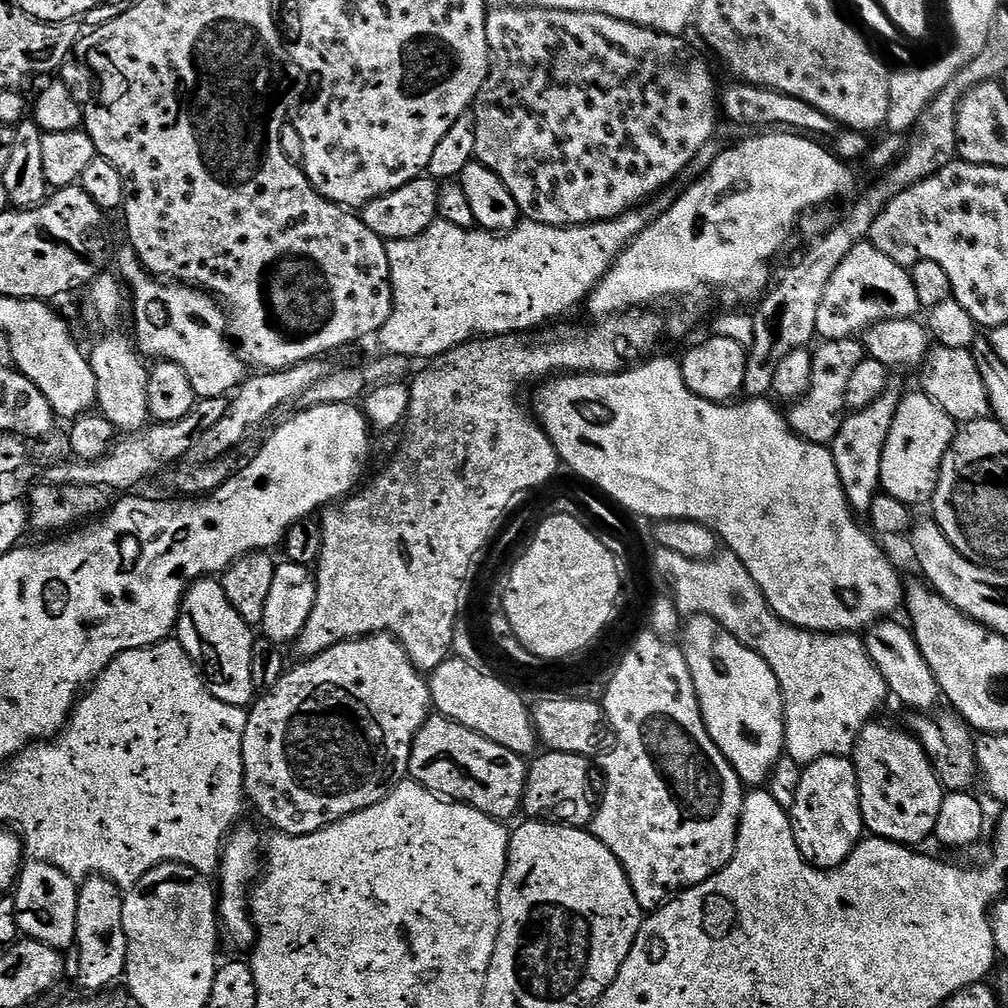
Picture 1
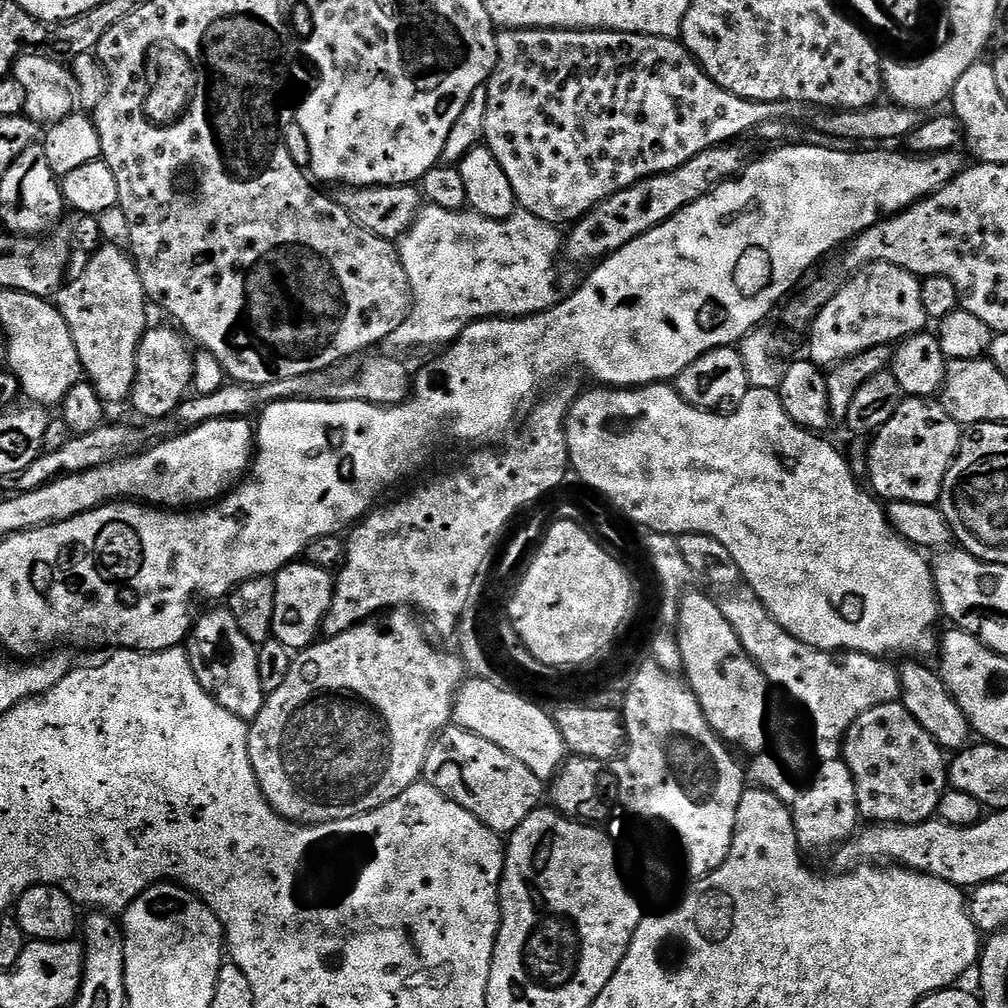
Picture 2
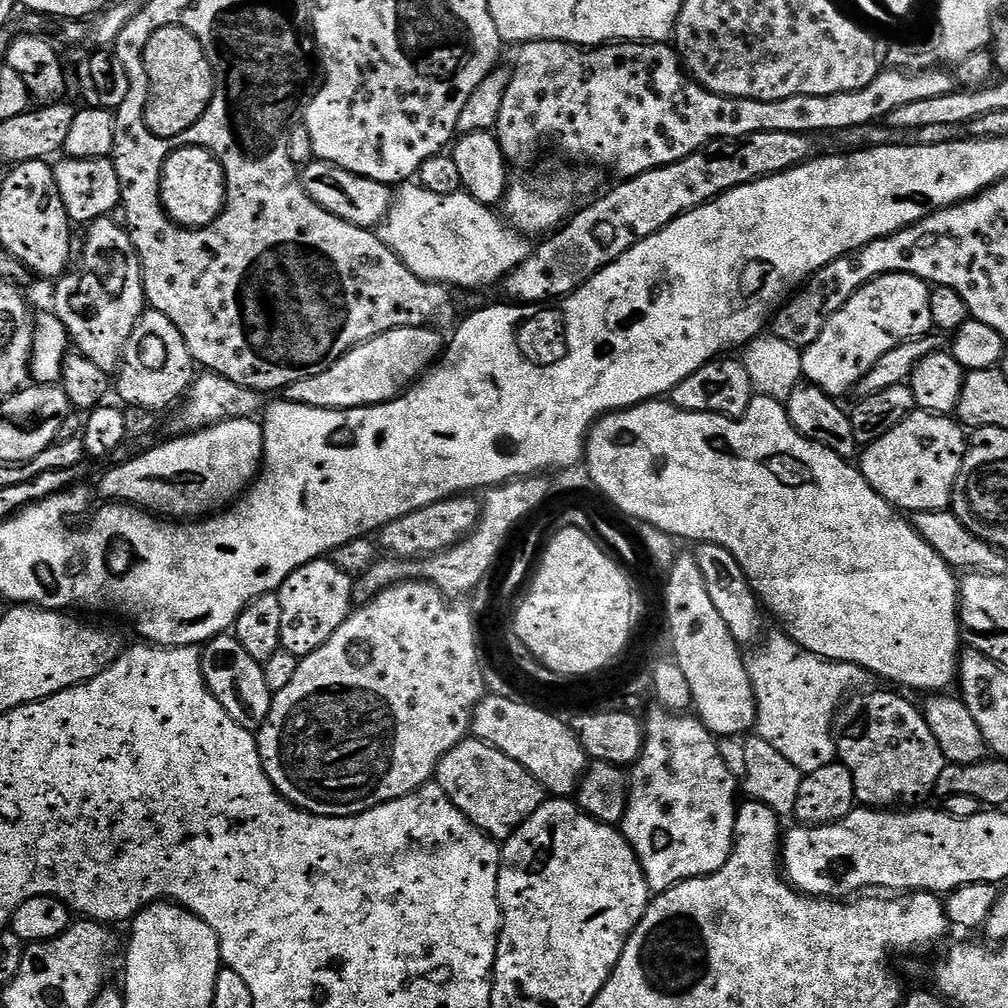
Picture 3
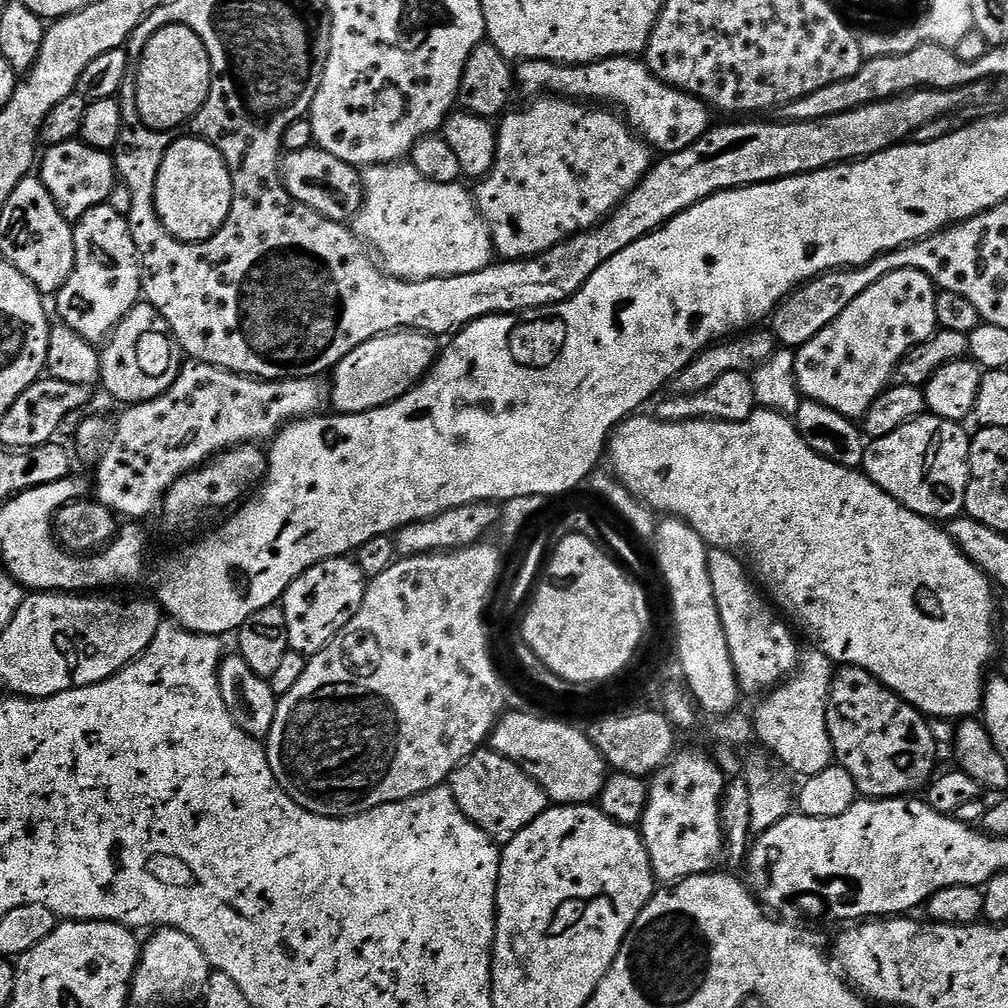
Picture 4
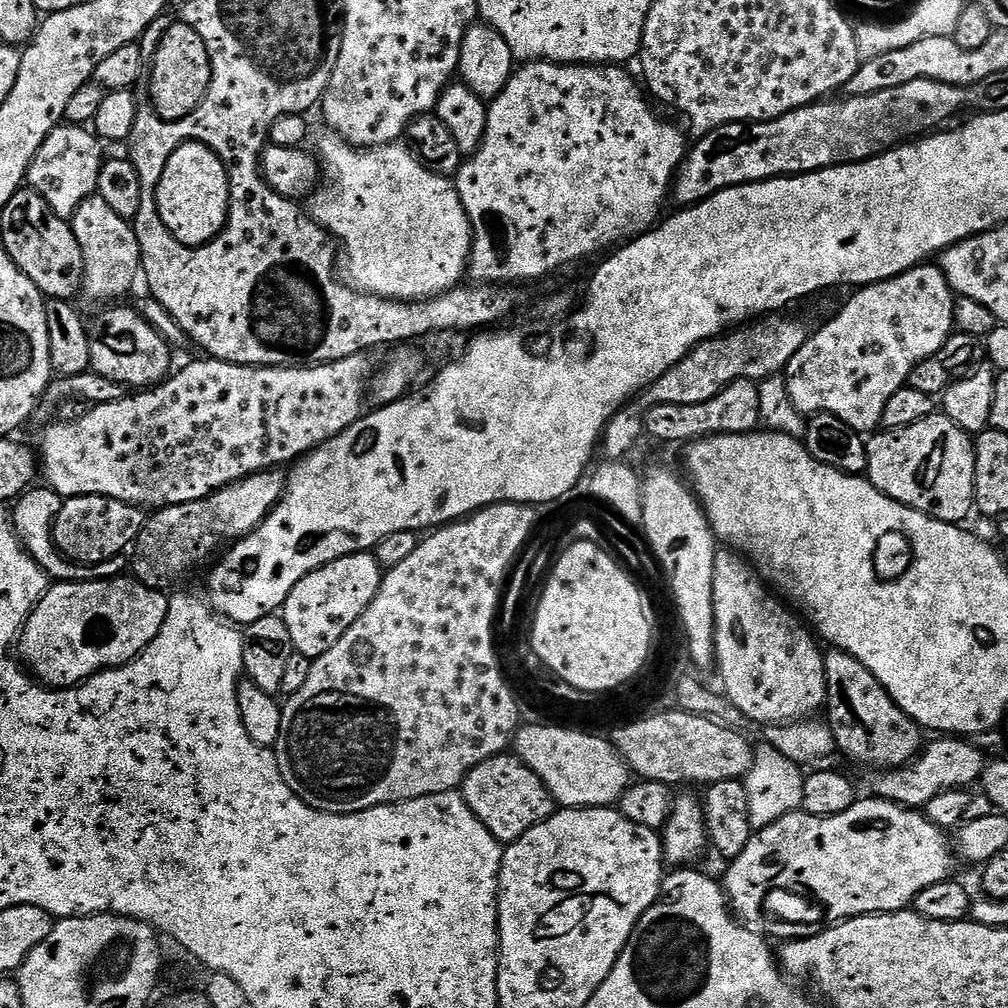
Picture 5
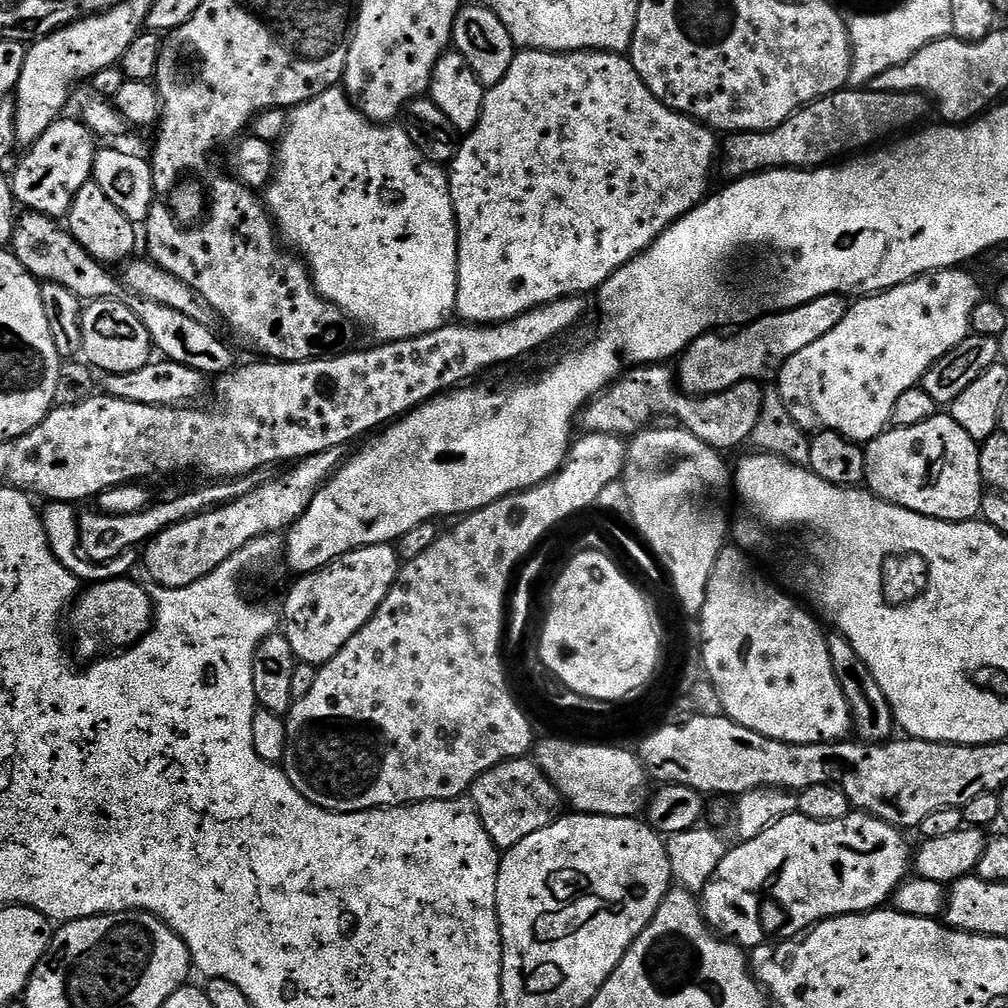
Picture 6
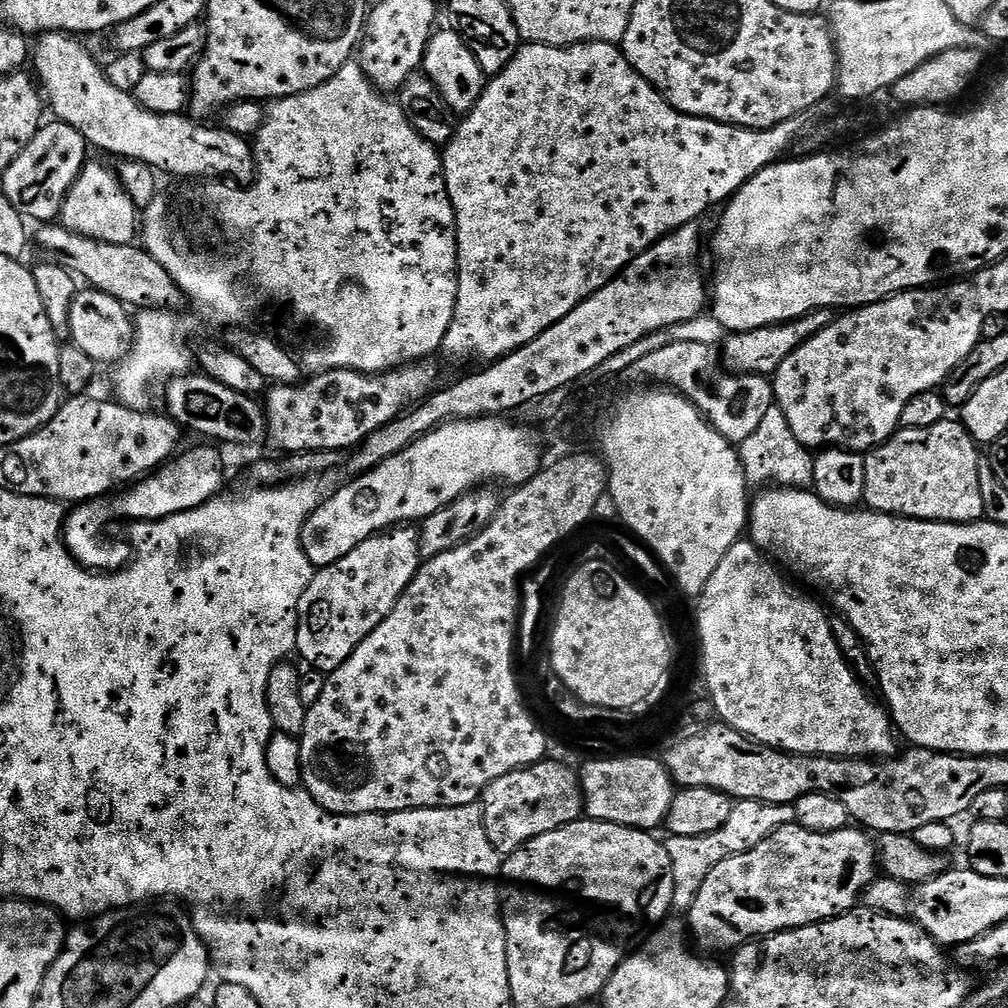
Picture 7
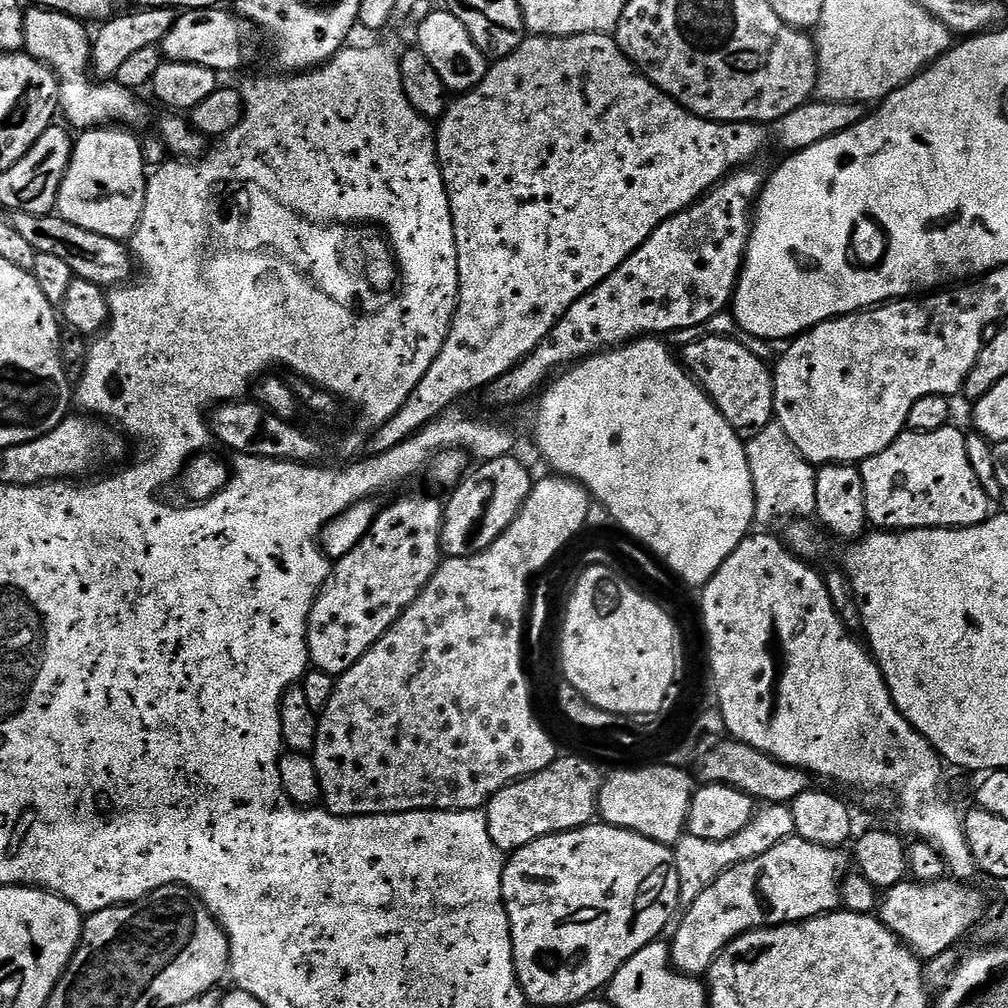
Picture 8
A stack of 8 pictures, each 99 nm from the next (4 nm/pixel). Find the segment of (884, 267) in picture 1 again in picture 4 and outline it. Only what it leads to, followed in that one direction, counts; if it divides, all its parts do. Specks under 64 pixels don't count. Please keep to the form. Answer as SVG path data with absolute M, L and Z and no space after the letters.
M911 268L910 270L894 270L894 274L886 274L870 290L862 290L826 330L822 330L810 342L806 342L796 352L796 381L800 387L801 397L813 400L837 411L849 418L862 418L866 410L889 387L895 377L900 359L912 348L929 340L938 331L935 306L938 289L926 274Z

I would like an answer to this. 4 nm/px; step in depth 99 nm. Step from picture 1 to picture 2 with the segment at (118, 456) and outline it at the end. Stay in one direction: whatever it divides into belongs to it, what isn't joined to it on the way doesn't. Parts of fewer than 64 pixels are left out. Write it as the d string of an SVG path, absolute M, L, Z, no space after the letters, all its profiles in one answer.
M105 422L100 427L95 428L90 434L72 436L68 438L68 441L61 448L56 448L53 452L51 450L41 452L37 460L30 462L30 466L26 466L26 470L22 470L16 476L7 477L8 492L16 494L34 491L35 488L40 488L65 474L88 471L91 468L110 463L117 459L118 454L135 453L141 447L139 444L146 440L145 433L141 429L140 432L136 428L131 428L128 424Z

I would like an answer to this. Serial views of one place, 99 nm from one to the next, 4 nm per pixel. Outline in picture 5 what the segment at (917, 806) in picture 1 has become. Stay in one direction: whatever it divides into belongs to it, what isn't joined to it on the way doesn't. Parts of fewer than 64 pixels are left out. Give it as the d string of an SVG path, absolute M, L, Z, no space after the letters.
M839 650L825 651L824 673L828 691L826 724L833 734L839 754L841 752L875 770L901 768L920 755L920 725L898 707L878 678L874 678L874 674L866 670L858 658Z

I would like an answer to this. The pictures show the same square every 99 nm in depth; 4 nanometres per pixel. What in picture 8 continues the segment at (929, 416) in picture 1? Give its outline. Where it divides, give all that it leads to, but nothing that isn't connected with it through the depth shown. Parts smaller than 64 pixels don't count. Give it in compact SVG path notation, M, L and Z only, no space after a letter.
M949 426L942 430L930 430L929 432L913 432L906 430L882 454L874 454L870 459L859 465L862 482L865 483L865 514L868 516L869 525L876 530L890 532L906 532L909 528L969 528L975 524L981 524L990 515L990 501L982 482L978 482L978 474L974 474L974 466L970 466L970 454L966 454L966 435L959 432L955 426Z

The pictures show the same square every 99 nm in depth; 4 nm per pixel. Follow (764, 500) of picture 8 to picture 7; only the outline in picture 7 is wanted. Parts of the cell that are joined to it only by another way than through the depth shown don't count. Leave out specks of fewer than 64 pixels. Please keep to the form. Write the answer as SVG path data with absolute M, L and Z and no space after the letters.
M778 406L766 410L762 423L746 442L738 445L738 451L749 485L808 488L812 484L816 460L813 449L805 448L798 438L794 438L794 430L790 430L790 422L786 422L786 414L782 414Z

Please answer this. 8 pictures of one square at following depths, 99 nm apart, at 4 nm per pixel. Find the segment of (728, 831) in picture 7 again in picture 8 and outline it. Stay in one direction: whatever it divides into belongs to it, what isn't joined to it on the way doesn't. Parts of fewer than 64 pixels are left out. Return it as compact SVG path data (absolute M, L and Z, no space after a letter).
M765 803L752 817L750 826L746 830L738 830L734 838L725 840L707 840L683 835L674 845L676 865L678 866L678 890L680 891L680 908L694 906L694 902L706 886L710 886L726 870L738 866L742 862L750 862L750 858L758 858L758 854L766 854L778 842L789 840L796 835L794 814L788 804Z

